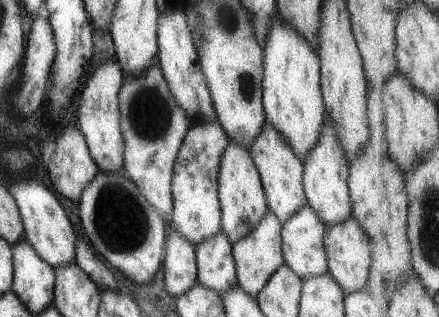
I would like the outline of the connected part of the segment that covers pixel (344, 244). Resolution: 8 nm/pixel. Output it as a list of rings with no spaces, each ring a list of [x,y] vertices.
[[[352,215],[346,220],[334,224],[332,228],[327,228],[323,238],[323,246],[326,254],[327,273],[336,280],[336,284],[342,288],[344,296],[350,292],[358,292],[366,287],[371,287],[369,278],[369,246],[364,230],[358,226]]]

